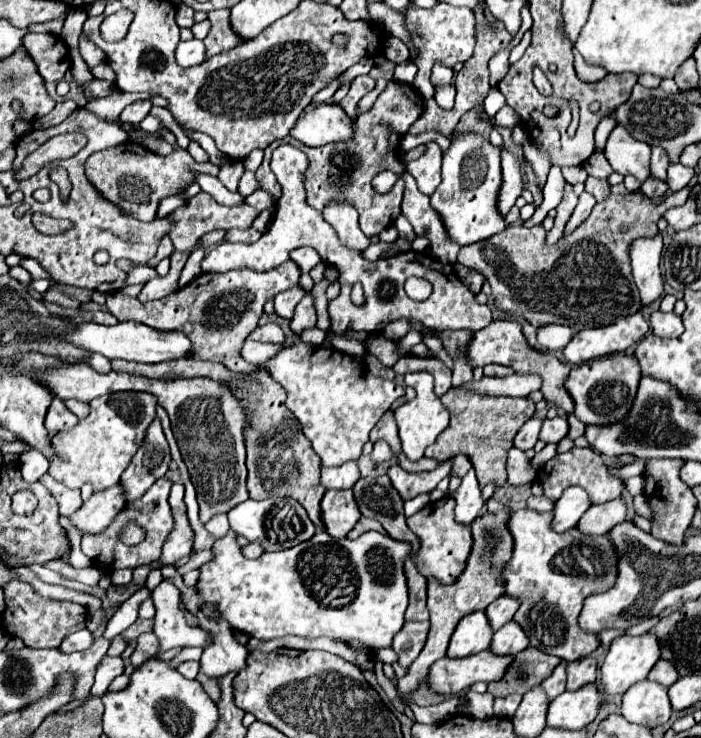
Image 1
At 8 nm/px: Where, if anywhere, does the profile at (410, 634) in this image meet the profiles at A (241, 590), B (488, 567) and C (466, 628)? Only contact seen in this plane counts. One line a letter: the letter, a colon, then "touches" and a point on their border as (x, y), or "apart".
A: touches (396, 633)
B: touches (424, 644)
C: apart

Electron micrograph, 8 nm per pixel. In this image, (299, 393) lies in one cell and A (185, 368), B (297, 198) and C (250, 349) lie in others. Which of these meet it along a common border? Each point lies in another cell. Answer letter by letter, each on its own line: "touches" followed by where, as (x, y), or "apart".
A: touches (293, 414)
B: touches (346, 353)
C: touches (274, 356)

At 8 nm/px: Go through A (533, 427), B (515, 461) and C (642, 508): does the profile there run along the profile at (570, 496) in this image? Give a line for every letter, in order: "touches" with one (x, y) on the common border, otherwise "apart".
A: apart
B: apart
C: apart

